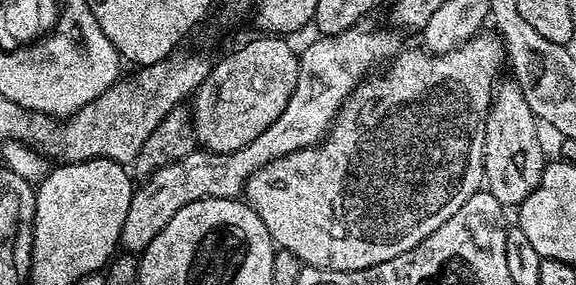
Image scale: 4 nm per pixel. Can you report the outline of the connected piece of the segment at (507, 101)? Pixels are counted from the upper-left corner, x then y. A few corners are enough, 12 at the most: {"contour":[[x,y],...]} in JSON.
{"contour":[[516,80],[485,118],[489,194],[517,208],[547,165]]}

